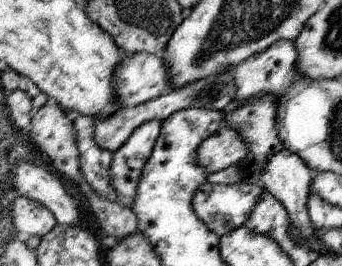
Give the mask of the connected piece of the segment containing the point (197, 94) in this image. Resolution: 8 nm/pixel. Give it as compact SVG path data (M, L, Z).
M218 74L218 76L210 76L210 78L204 78L204 80L198 80L186 88L180 88L176 92L164 92L160 94L156 100L150 100L150 102L144 102L136 108L118 108L116 114L112 118L106 118L106 120L100 120L94 128L94 142L102 148L102 150L108 150L108 152L116 152L118 148L122 148L122 144L126 144L126 140L130 138L130 134L140 128L142 124L148 124L148 122L162 122L166 120L170 114L178 112L178 110L184 110L184 108L208 108L208 110L224 110L234 98L236 98L236 84L234 84L234 76L230 74Z

